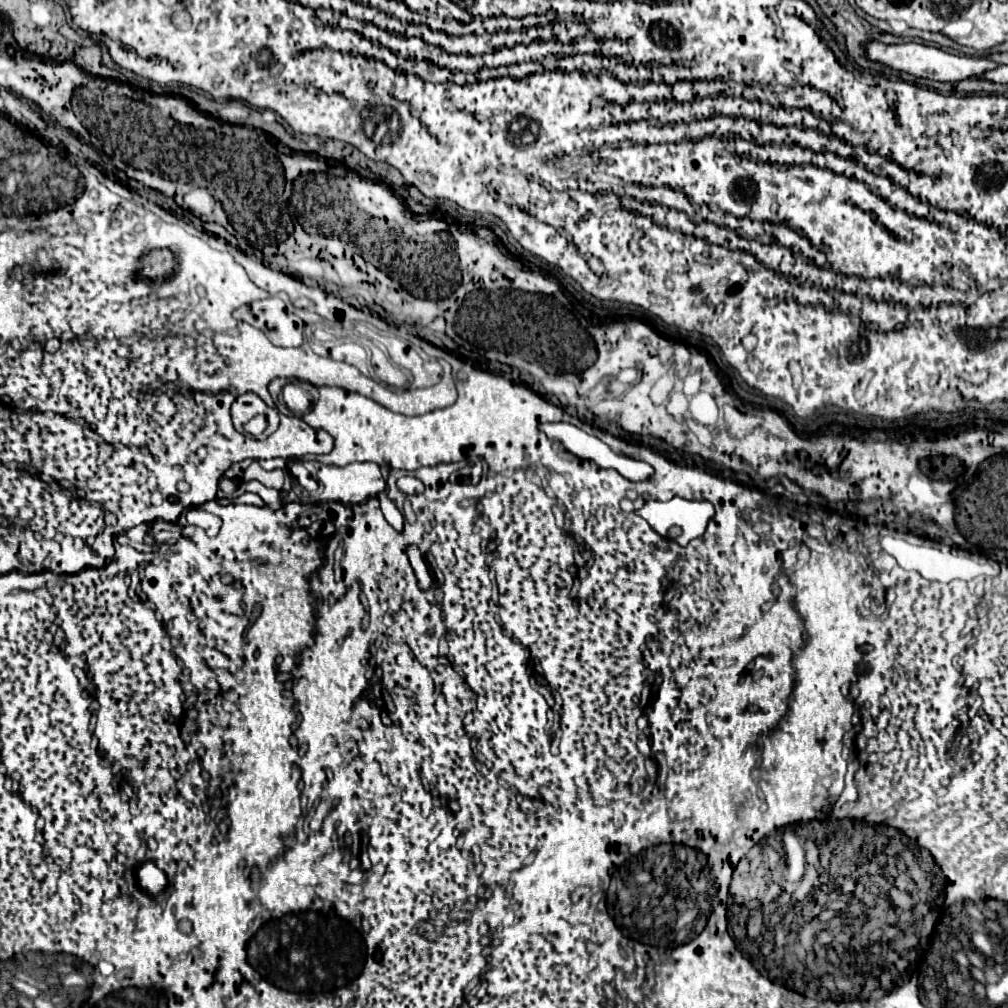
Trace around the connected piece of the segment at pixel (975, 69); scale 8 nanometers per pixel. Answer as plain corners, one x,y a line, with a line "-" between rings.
869,42
865,56
869,60
881,62
889,68
919,76
919,78
929,78
929,80
939,80
939,82
961,82
969,78
981,78
985,72
997,68
997,62
991,58
971,58
971,56
957,56
949,54
941,48
925,46
925,44
899,44
899,46
885,46
881,42

